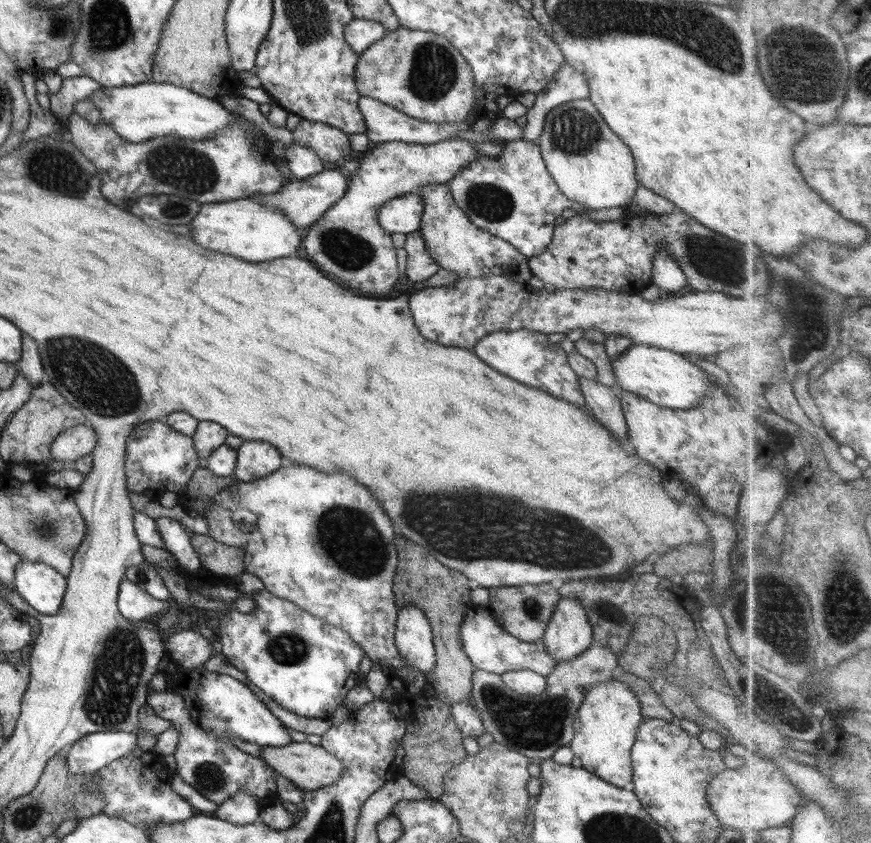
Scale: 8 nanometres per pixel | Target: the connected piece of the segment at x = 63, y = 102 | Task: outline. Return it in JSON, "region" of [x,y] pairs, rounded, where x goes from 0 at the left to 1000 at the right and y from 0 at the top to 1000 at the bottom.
{"region":[[[99,89],[72,93],[69,107],[56,110],[57,132],[76,145],[79,138],[86,134],[85,123],[99,119],[106,109],[116,103],[115,98]]]}

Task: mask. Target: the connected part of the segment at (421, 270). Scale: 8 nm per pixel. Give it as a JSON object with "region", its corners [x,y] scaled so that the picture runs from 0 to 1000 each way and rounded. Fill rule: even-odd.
{"region":[[[479,274],[466,279],[464,297],[467,299],[466,327],[475,336],[490,332],[506,320],[506,317],[494,302],[485,278]]]}

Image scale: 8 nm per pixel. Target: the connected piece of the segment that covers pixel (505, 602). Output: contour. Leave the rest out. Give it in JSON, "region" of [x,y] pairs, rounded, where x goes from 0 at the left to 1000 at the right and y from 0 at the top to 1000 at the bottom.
{"region":[[[633,692],[597,694],[594,696],[565,696],[563,714],[558,721],[565,724],[572,740],[595,759],[613,762],[622,758],[629,737],[638,721],[638,715],[644,711],[641,699]]]}

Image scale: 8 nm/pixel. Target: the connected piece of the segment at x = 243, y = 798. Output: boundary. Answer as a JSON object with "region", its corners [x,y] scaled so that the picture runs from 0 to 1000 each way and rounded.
{"region":[[[276,938],[269,945],[259,948],[253,954],[245,968],[263,977],[279,980],[280,977],[295,976],[299,973],[299,964],[296,948],[282,938]]]}

